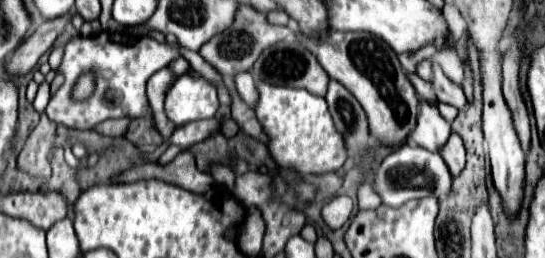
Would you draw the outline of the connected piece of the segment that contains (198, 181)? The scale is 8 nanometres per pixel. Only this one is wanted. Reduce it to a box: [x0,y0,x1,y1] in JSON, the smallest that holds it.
[121,151,215,194]

